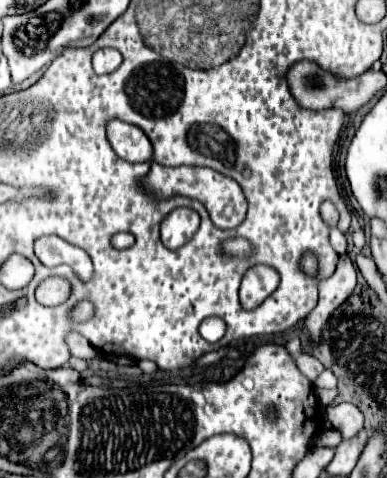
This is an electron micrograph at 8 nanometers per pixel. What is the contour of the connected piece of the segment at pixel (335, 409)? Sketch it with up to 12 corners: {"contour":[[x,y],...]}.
{"contour":[[327,406],[325,416],[343,438],[363,428],[357,406]]}

